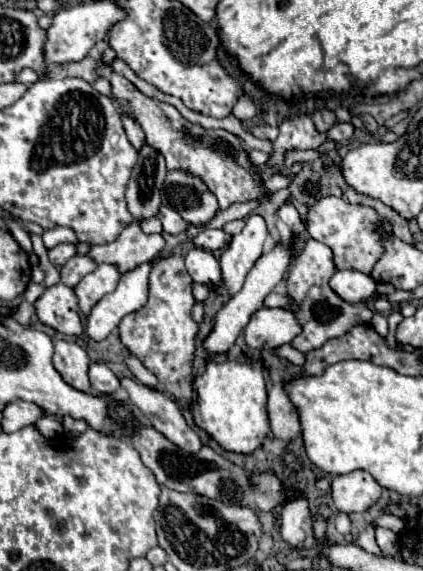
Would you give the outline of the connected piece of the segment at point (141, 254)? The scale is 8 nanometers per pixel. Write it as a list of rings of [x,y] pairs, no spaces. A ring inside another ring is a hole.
[[[129,224],[113,242],[93,246],[89,256],[97,262],[117,264],[121,272],[129,272],[139,264],[153,262],[163,250],[165,240],[161,234],[145,234],[139,224]]]

